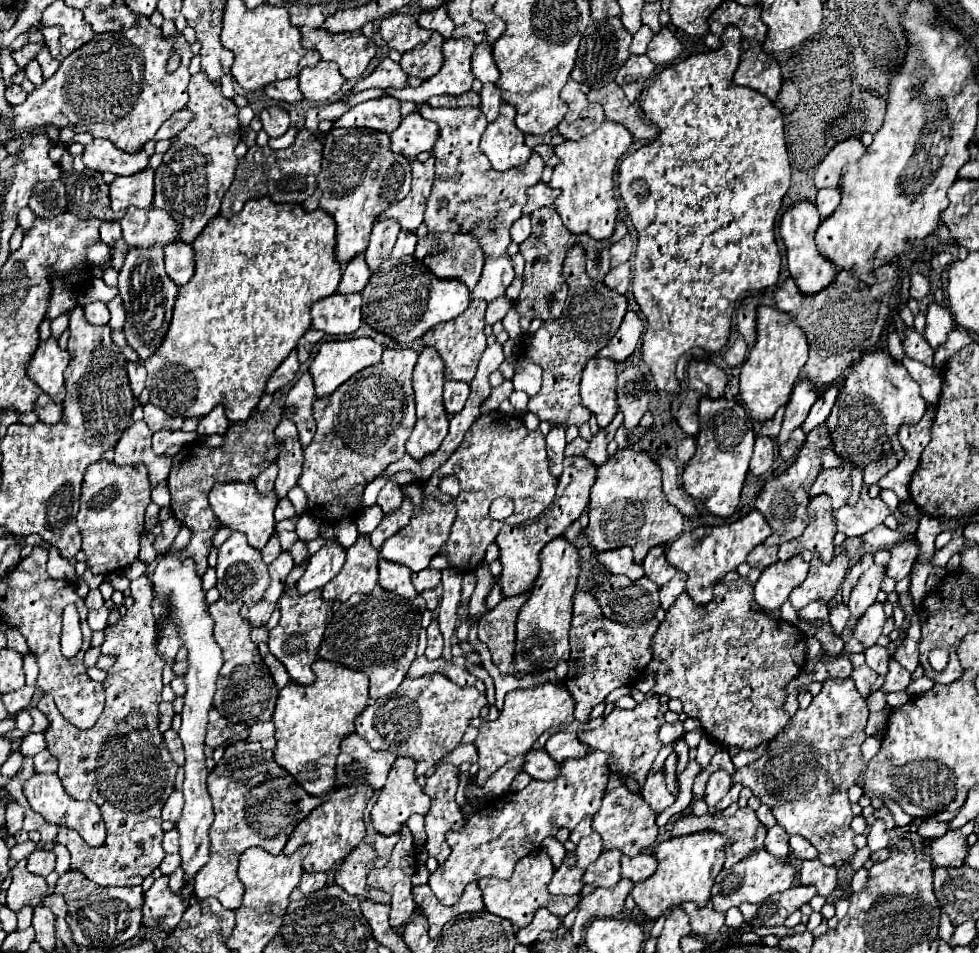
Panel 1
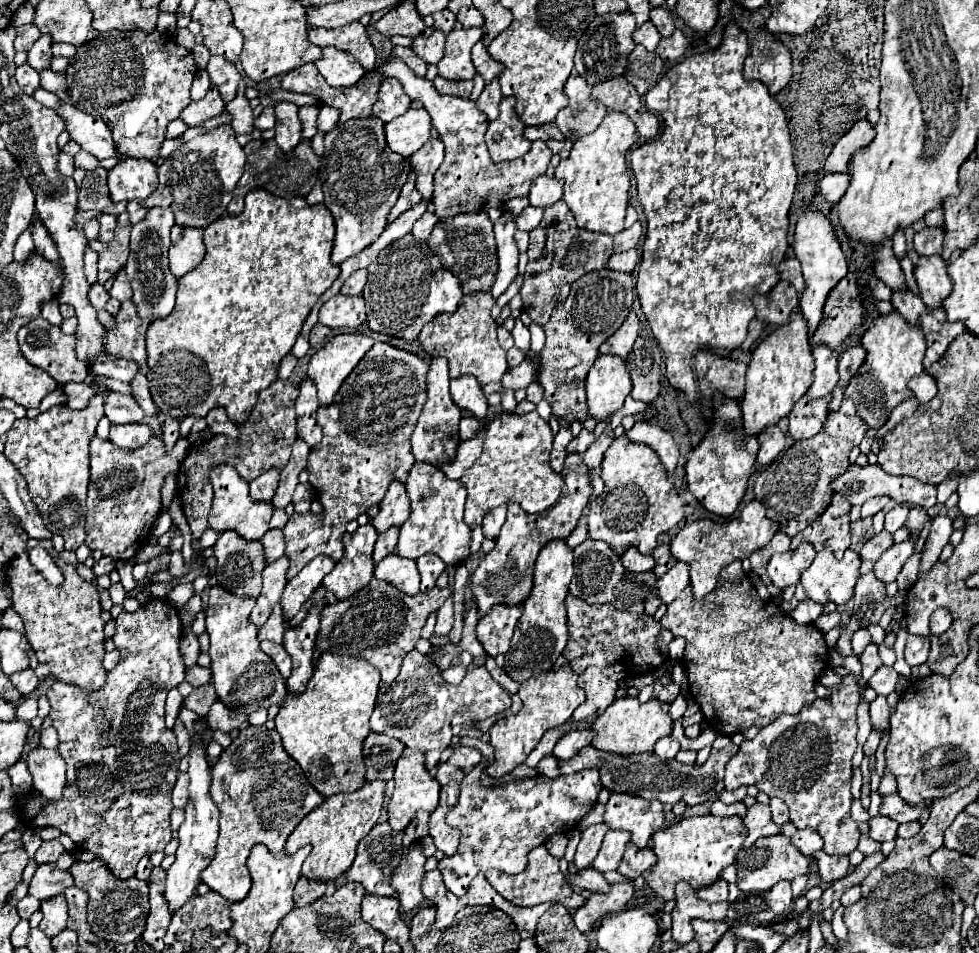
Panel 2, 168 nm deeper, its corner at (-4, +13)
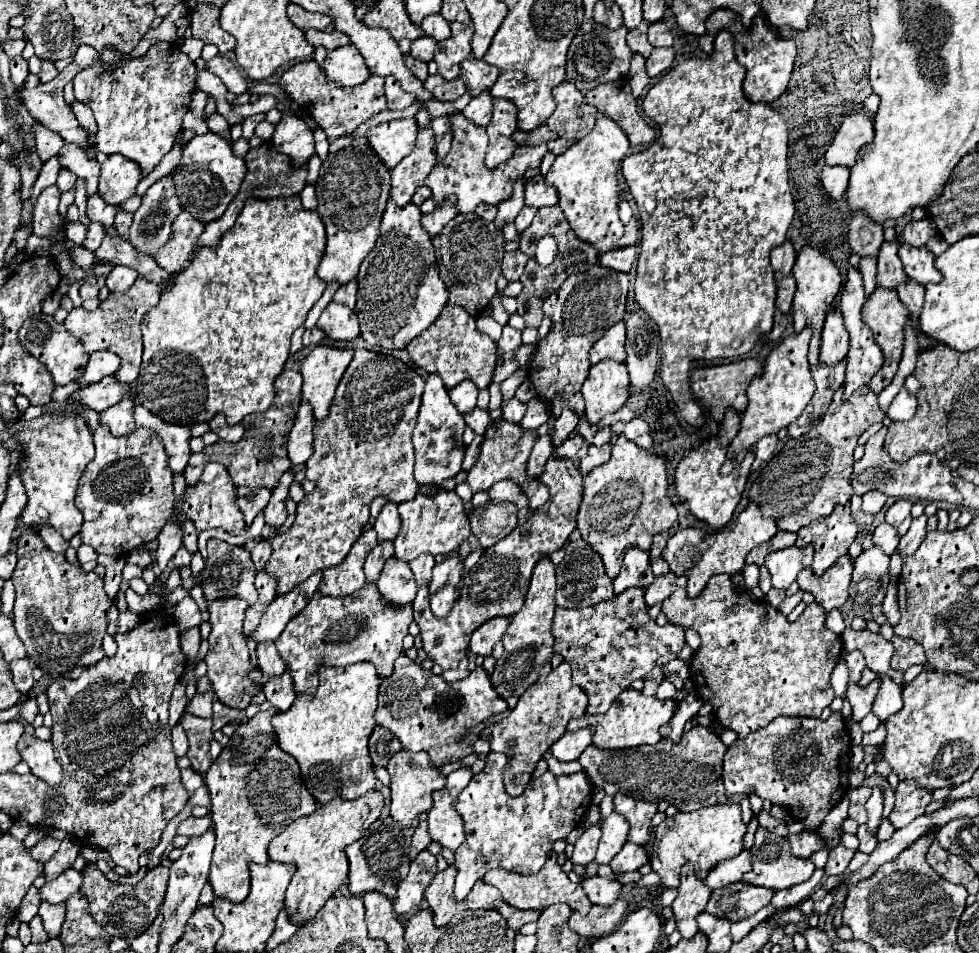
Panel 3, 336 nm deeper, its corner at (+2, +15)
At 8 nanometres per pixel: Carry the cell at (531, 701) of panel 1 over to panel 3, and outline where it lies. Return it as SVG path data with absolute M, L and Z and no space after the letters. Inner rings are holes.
M561 662L549 676L541 676L537 684L525 690L517 706L501 722L491 726L491 752L503 752L509 758L505 770L505 790L509 796L521 796L525 784L529 784L531 774L543 754L567 732L567 722L571 718L581 718L587 710L587 694L573 684L571 668Z

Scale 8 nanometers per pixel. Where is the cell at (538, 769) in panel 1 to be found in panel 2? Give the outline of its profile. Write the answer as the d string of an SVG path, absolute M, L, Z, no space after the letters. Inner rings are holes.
M731 742L721 750L713 750L711 756L703 766L687 766L677 760L671 762L659 762L655 754L633 754L633 756L619 756L619 754L607 754L603 750L595 750L593 746L585 746L579 754L575 754L569 760L559 760L559 772L561 774L575 774L585 768L597 768L601 772L601 782L611 792L627 792L641 798L655 798L659 802L675 804L677 800L683 800L685 804L693 806L705 800L717 800L723 790L723 772L727 760L737 754L737 746Z

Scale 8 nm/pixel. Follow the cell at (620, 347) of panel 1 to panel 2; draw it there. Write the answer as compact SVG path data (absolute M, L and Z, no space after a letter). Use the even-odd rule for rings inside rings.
M631 310L627 320L623 322L623 326L607 342L601 344L599 352L601 354L617 354L621 358L627 358L627 354L629 354L633 342L637 340L637 336L639 336L639 318Z

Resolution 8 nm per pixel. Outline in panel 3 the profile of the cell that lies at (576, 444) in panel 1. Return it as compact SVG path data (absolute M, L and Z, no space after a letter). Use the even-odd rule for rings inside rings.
M577 434L577 436L573 436L573 438L565 440L559 448L555 448L553 456L555 456L555 458L567 458L567 460L573 460L573 458L577 456L577 452L579 452L581 444L583 444L583 436L581 436L581 434Z

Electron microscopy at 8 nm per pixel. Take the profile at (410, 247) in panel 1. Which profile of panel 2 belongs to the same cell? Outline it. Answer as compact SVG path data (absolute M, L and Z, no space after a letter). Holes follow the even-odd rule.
M425 212L425 214L413 224L413 228L411 228L413 238L415 238L415 240L427 240L429 234L431 234L431 230L433 230L433 226L435 226L437 222L439 222L439 220L437 220L435 214Z

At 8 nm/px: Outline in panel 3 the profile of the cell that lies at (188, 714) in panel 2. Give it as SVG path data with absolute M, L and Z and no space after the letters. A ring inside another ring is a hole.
M189 712L183 714L181 718L181 726L185 728L187 732L187 738L189 738L189 760L191 760L191 766L197 768L197 772L205 774L211 766L211 754L209 754L209 744L213 740L213 730L211 730L211 720L209 718L199 718L199 716L193 716Z

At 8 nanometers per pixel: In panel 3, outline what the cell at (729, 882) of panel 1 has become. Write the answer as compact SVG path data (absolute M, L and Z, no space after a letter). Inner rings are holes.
M759 826L755 832L755 840L757 840L757 846L751 848L753 870L743 876L743 882L753 884L753 886L765 886L771 890L783 890L783 888L791 888L795 884L809 880L811 874L815 872L815 864L811 860L803 860L803 858L793 856L787 838L781 838L781 836Z

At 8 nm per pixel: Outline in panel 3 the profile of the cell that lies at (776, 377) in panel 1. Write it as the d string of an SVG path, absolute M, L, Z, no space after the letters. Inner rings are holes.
M805 328L801 334L791 334L789 338L785 338L783 344L777 350L773 350L765 360L763 374L751 380L747 388L749 406L741 414L741 432L729 446L729 460L743 460L745 452L751 450L757 444L757 440L769 434L777 434L781 428L787 428L793 420L797 420L797 416L801 416L815 392L811 368L807 362L809 340L809 328Z

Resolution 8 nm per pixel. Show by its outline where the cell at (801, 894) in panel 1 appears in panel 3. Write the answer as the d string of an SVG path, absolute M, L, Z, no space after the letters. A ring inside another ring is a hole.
M745 882L729 884L725 888L711 892L705 912L727 918L731 922L739 922L739 920L745 920L745 918L757 914L763 906L767 906L771 902L773 894L775 894L773 890L747 886Z

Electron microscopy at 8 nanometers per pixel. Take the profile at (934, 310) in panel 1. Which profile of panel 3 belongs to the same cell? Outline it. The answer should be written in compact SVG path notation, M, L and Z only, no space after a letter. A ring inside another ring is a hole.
M901 244L899 258L903 262L903 270L909 278L925 286L927 282L941 282L941 272L933 266L933 254L927 248L913 248L909 244Z

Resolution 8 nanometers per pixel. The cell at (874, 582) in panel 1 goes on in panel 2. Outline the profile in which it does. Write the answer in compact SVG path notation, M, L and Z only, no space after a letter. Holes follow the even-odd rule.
M905 540L901 544L893 544L889 550L885 550L873 566L875 576L885 584L893 582L895 576L899 574L901 566L905 564L905 560L913 554L913 546L915 546L915 540Z

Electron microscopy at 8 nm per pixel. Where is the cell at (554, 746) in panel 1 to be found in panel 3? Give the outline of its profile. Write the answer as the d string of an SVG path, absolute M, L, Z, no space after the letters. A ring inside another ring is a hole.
M581 728L577 732L565 732L553 746L551 754L561 762L573 762L581 756L581 752L591 744L593 740L593 728Z

